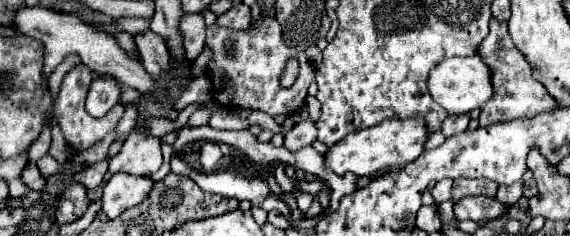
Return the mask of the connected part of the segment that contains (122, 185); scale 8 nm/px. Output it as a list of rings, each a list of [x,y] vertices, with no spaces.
[[[115,173],[103,191],[103,213],[109,219],[119,217],[123,211],[127,211],[133,205],[139,205],[147,193],[151,193],[151,187],[155,185],[153,179],[141,177],[141,175],[127,175],[127,173]]]

